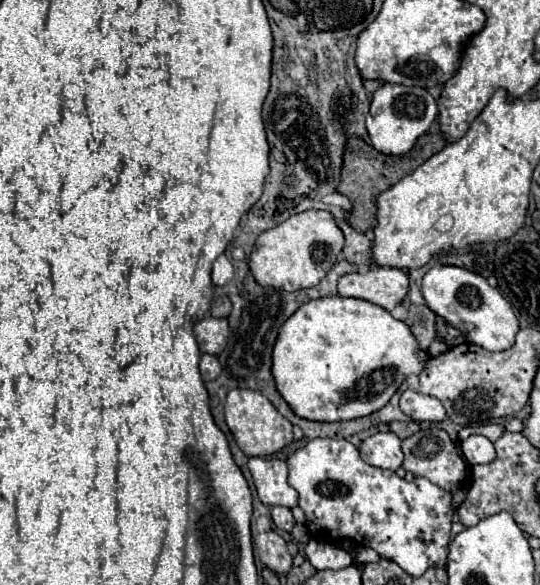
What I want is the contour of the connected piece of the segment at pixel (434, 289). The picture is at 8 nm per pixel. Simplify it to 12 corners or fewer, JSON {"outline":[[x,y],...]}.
{"outline":[[433,266],[427,306],[471,344],[513,346],[519,320],[487,280]]}

